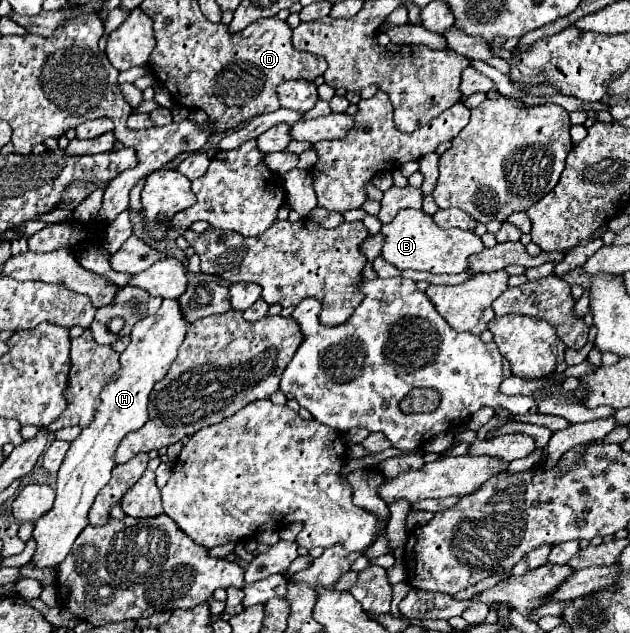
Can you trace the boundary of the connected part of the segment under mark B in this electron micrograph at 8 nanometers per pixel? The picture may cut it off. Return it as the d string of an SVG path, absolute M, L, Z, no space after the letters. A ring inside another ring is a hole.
M400 210L396 218L382 226L380 234L384 236L382 246L382 258L396 266L398 270L426 270L434 274L458 274L468 268L468 256L484 250L484 244L480 236L474 232L458 230L458 228L440 228L432 220L432 216L426 216L422 210Z

